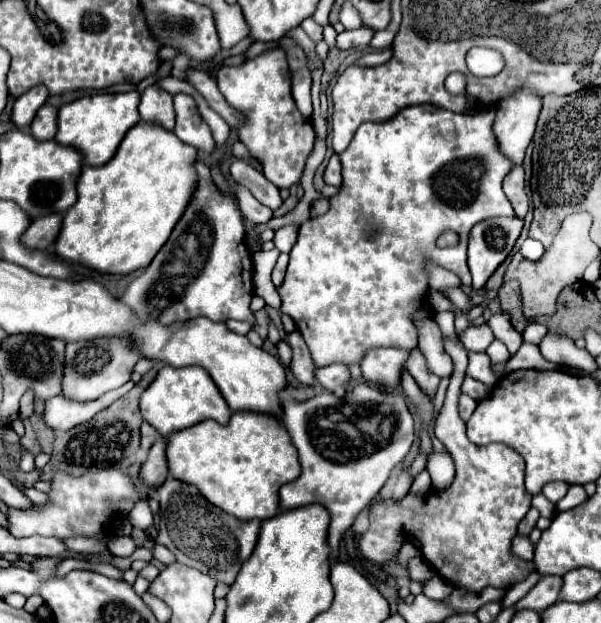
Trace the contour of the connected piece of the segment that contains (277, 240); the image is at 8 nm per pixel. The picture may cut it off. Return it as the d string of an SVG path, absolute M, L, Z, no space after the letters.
M286 225L286 227L282 227L282 229L276 231L276 235L274 235L274 245L276 245L280 251L290 251L292 245L296 243L296 237L298 237L298 227Z

